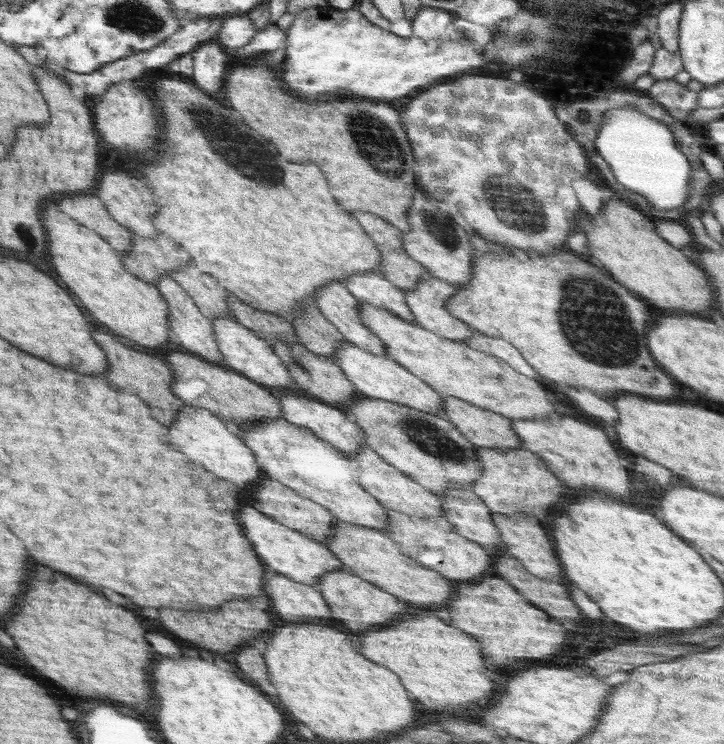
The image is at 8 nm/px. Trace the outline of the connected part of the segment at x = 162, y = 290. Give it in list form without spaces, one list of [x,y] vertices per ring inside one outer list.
[[[160,276],[160,280],[156,282],[155,286],[159,290],[159,294],[168,303],[168,313],[170,313],[168,323],[170,323],[170,329],[174,332],[174,336],[178,338],[181,348],[202,358],[204,362],[210,362],[209,364],[220,367],[226,366],[224,357],[222,357],[222,353],[218,350],[218,343],[214,339],[212,322],[199,311],[193,298],[171,276]]]

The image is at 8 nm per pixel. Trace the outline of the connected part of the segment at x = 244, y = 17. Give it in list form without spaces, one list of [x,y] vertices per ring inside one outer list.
[[[245,13],[228,17],[226,21],[222,21],[214,40],[220,46],[231,49],[240,48],[248,44],[258,31],[260,30],[256,30],[248,13]]]

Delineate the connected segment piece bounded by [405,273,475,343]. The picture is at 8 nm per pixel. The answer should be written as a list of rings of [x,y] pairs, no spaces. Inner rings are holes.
[[[431,273],[424,274],[414,290],[406,290],[406,303],[418,325],[438,336],[454,342],[464,342],[475,332],[462,320],[458,320],[446,310],[448,300],[455,295],[454,284]]]

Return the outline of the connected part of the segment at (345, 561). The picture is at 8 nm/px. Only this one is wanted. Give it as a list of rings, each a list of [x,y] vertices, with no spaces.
[[[339,521],[334,534],[324,542],[324,546],[328,547],[343,566],[354,575],[409,604],[415,606],[418,604],[418,606],[436,610],[444,606],[448,598],[452,600],[454,596],[456,584],[452,584],[451,579],[447,579],[432,568],[425,567],[402,552],[400,545],[390,539],[386,531],[376,531],[362,525]]]

